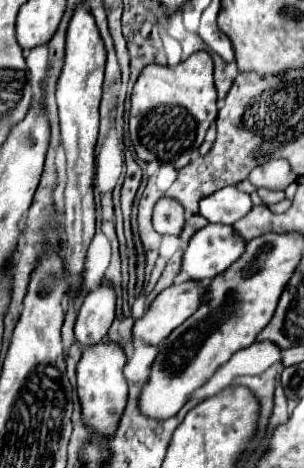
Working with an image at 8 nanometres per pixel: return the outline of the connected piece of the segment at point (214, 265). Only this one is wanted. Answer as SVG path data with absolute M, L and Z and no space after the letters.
M208 224L198 230L182 256L180 274L206 286L216 274L226 270L244 252L246 242L238 238L232 226Z

